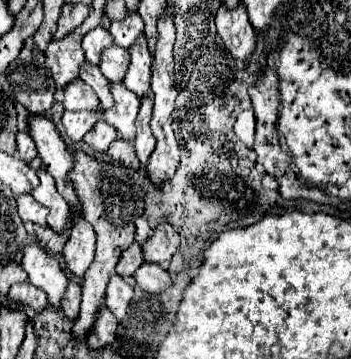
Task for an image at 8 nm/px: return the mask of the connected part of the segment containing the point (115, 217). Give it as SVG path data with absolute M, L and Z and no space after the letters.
M81 150L73 152L73 168L69 172L69 178L73 182L73 188L77 192L77 198L83 206L83 218L95 228L97 236L97 248L95 248L95 260L91 262L85 278L83 278L83 300L81 300L81 312L73 326L73 338L85 340L87 330L93 326L97 310L105 304L105 288L115 272L115 266L119 262L121 252L133 244L135 238L135 220L143 214L145 208L145 194L147 194L147 180L143 172L135 172L125 168L121 162L101 162L91 156L87 156Z

